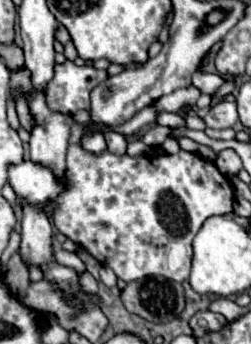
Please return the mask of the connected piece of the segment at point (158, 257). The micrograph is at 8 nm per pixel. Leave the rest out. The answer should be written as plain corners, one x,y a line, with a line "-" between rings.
74,129
68,155
66,155
66,191
58,199
58,211
52,215
54,225
74,243
82,245
102,265
110,267
116,277
130,283
146,275
162,275
182,283
190,275
192,239
202,223
212,215
224,215
232,211
234,193
226,175
218,167
196,153
180,149
174,155
156,157
130,157
112,155
110,151
94,157
78,149
78,129

